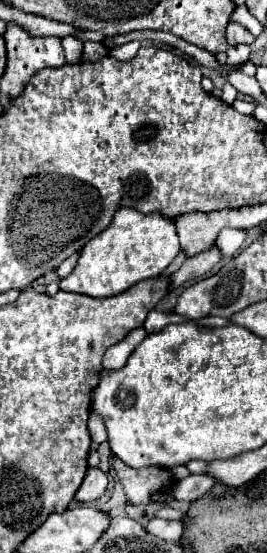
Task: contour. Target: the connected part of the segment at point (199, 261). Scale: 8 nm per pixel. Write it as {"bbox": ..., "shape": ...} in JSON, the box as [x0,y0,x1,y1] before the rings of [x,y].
{"bbox":[170,243,222,289],"shape":[[[216,243],[212,247],[208,247],[206,251],[202,251],[202,253],[188,257],[184,261],[184,265],[172,275],[172,287],[170,289],[176,289],[176,287],[180,287],[186,281],[202,277],[204,273],[208,273],[220,261],[222,261],[222,253],[220,253],[220,249],[218,249]]]}

